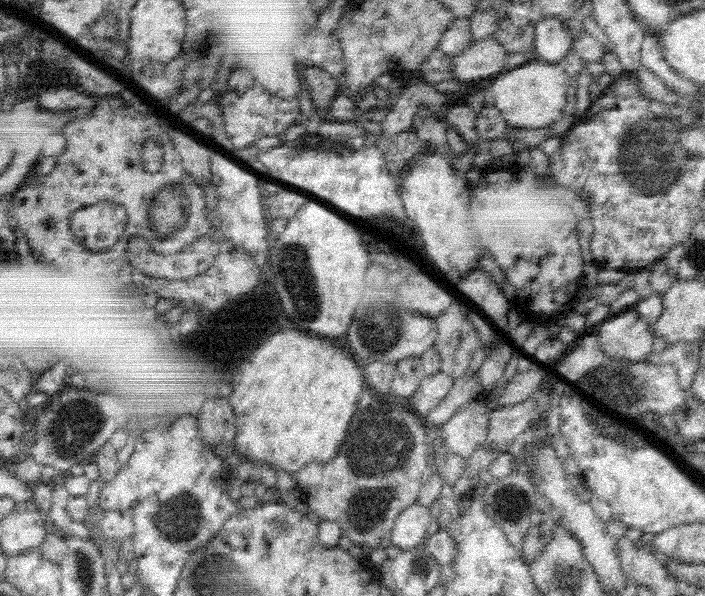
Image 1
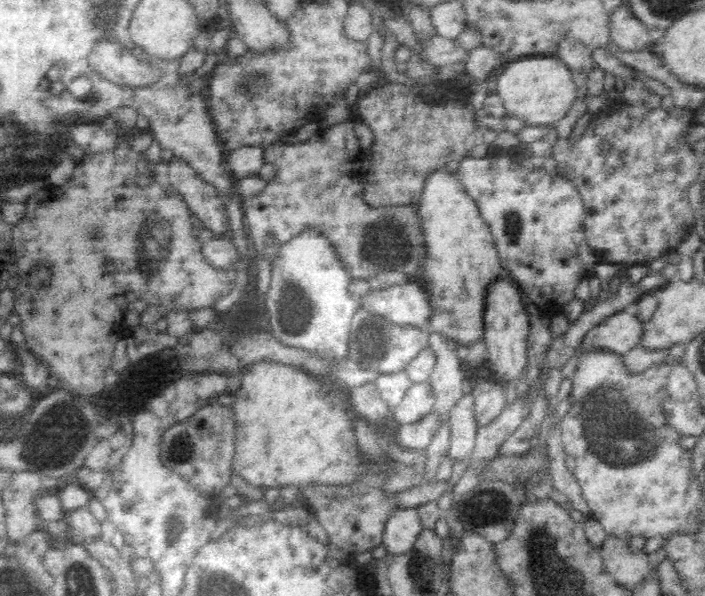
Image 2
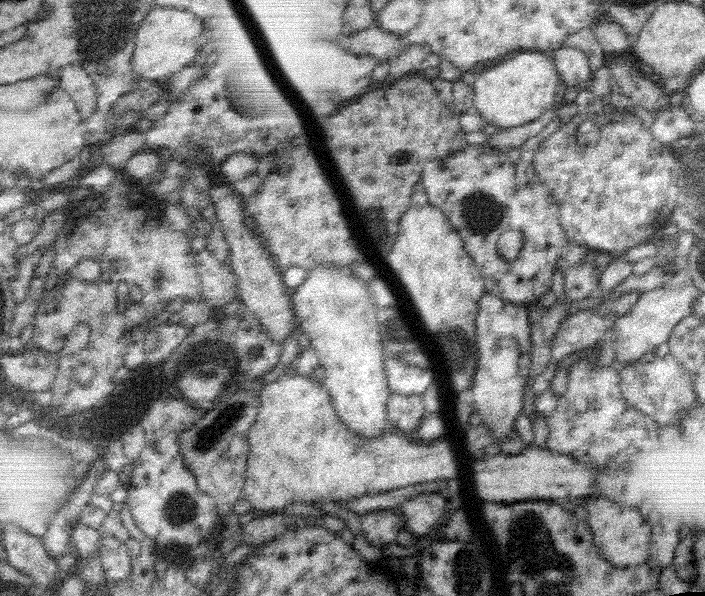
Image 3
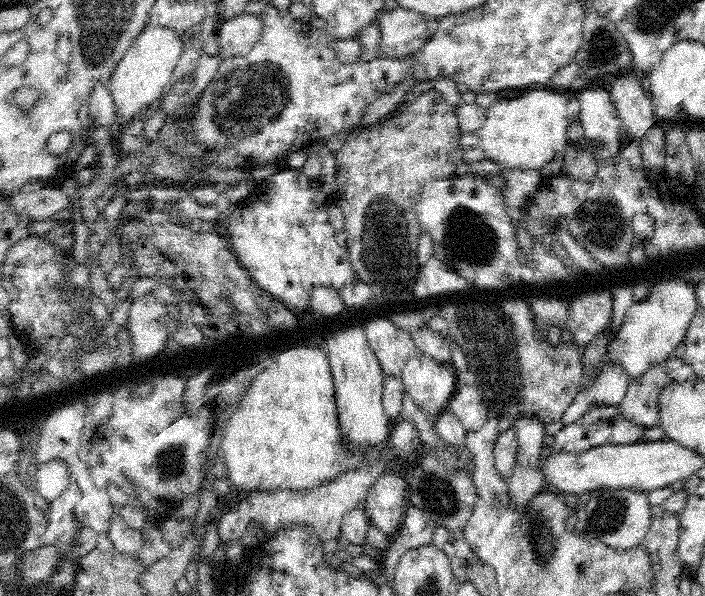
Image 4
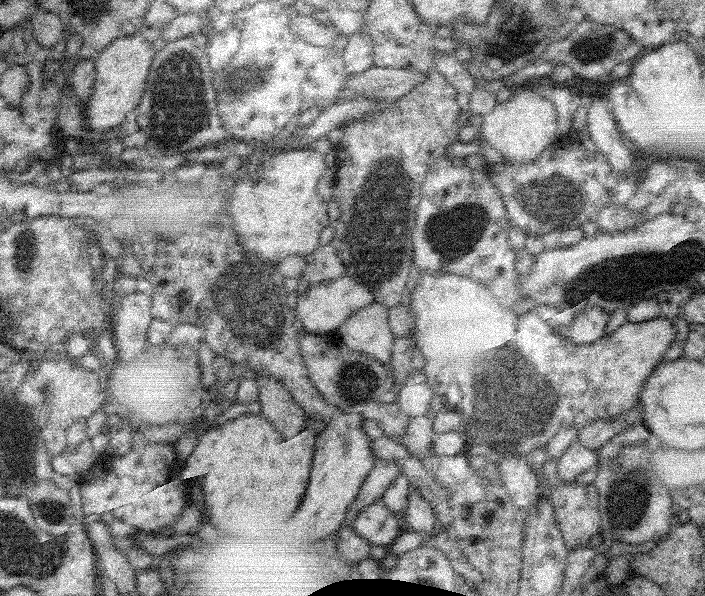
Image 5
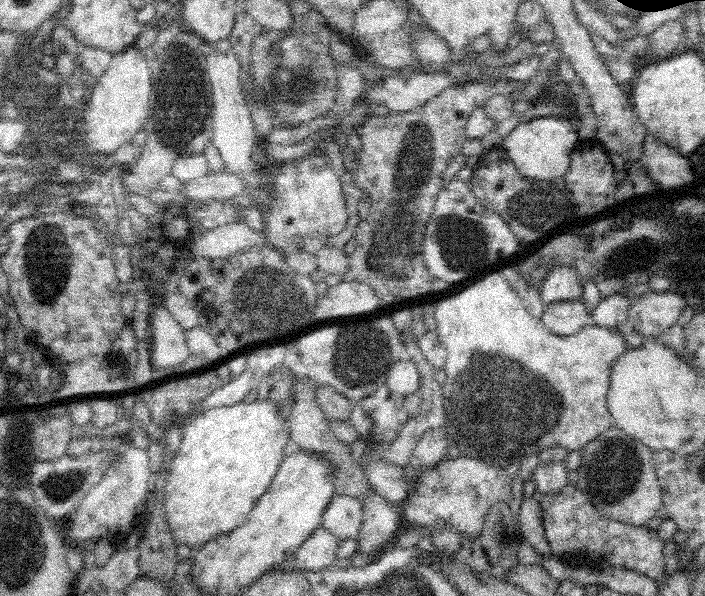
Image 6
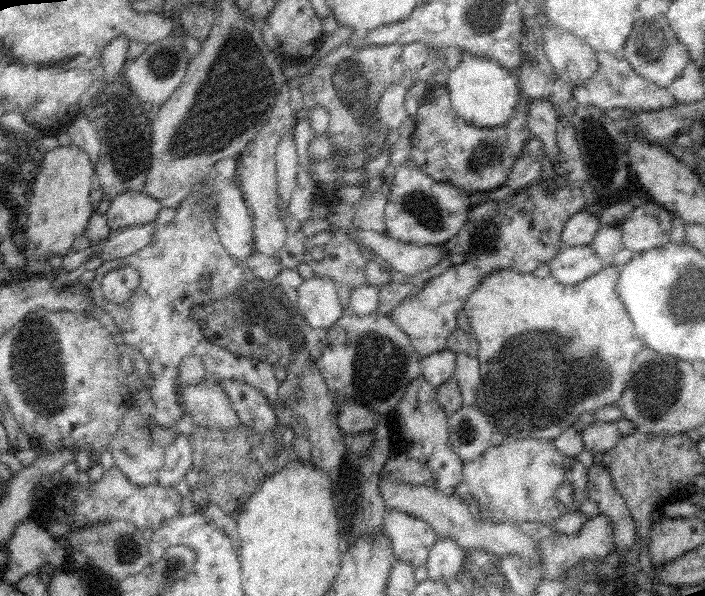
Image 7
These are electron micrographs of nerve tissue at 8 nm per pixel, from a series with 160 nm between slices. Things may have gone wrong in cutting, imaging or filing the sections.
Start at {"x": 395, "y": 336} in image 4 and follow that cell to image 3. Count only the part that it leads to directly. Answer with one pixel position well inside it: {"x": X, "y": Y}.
{"x": 407, "y": 380}

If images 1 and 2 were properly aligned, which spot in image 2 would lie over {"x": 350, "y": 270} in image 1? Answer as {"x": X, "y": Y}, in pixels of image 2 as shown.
{"x": 341, "y": 283}

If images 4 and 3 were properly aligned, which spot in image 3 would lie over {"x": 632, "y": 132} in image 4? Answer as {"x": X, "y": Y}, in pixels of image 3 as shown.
{"x": 618, "y": 89}

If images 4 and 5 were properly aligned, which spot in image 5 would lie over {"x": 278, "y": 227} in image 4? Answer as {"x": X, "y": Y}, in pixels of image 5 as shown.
{"x": 272, "y": 203}

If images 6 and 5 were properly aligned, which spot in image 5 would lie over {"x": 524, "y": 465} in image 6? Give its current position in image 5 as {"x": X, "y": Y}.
{"x": 538, "y": 470}

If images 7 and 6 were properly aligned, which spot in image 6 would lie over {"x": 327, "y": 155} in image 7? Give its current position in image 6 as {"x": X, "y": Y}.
{"x": 378, "y": 166}

